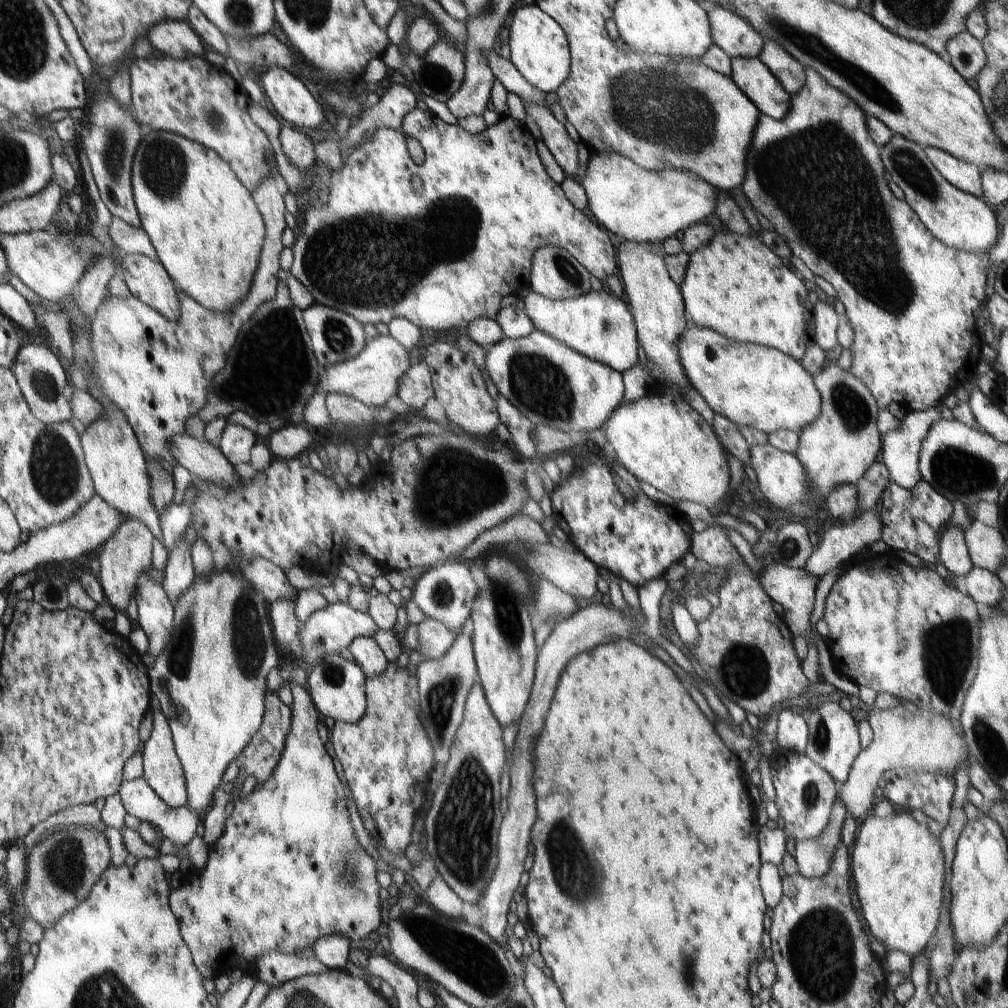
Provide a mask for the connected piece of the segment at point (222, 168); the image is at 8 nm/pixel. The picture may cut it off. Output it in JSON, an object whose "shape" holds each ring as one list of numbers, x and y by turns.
{"shape":[[149,130,143,135,131,168,134,202,141,228,148,234,157,258,184,294,192,296,203,308,226,312,248,296,258,268,265,224,252,193,216,152,180,134]]}

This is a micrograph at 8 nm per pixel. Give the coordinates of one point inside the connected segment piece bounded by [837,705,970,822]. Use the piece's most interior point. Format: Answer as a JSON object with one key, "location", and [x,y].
{"location":[905,738]}

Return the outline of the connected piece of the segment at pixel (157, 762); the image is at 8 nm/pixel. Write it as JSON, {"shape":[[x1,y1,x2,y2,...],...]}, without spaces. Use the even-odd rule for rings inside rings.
{"shape":[[151,710,152,712,152,734,144,743,142,750,143,776,146,784,154,790,156,796,165,802,170,808,177,809,188,806,188,794,186,792,186,782,184,772,174,748,174,742,169,724,161,710]]}

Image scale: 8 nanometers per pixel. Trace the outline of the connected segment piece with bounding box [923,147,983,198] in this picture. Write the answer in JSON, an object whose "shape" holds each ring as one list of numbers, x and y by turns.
{"shape":[[923,147,923,150,933,167,952,186,972,196,983,198,979,168,972,166,971,163,964,162,964,160,958,160,956,156,952,156,952,154,948,154,948,152,938,148]]}

